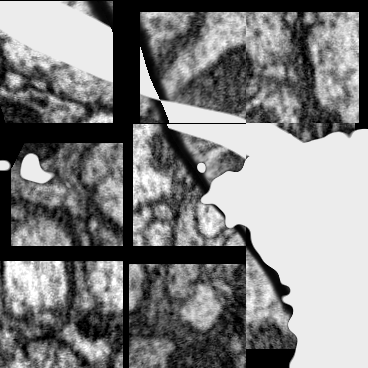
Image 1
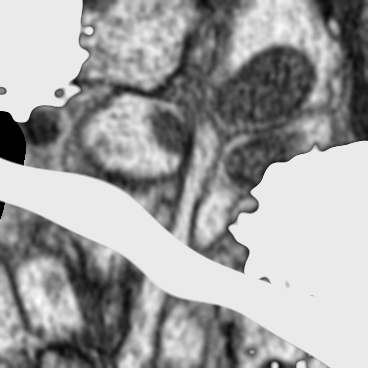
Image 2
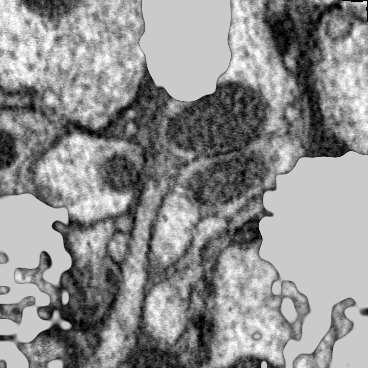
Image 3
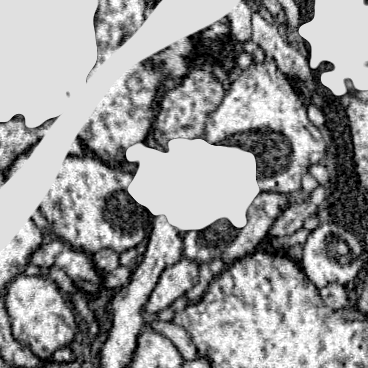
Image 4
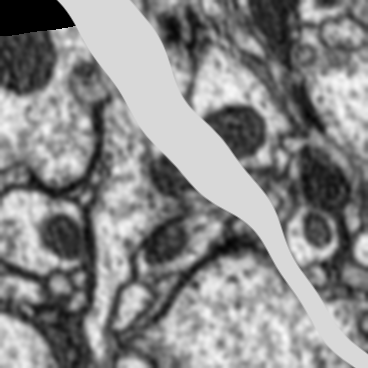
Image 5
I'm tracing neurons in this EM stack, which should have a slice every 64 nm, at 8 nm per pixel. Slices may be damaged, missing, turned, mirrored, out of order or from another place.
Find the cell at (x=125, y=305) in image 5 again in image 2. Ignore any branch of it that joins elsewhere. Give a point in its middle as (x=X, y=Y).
(x=212, y=217)

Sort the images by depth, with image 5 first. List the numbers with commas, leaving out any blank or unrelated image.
5, 4, 2, 3, 1

